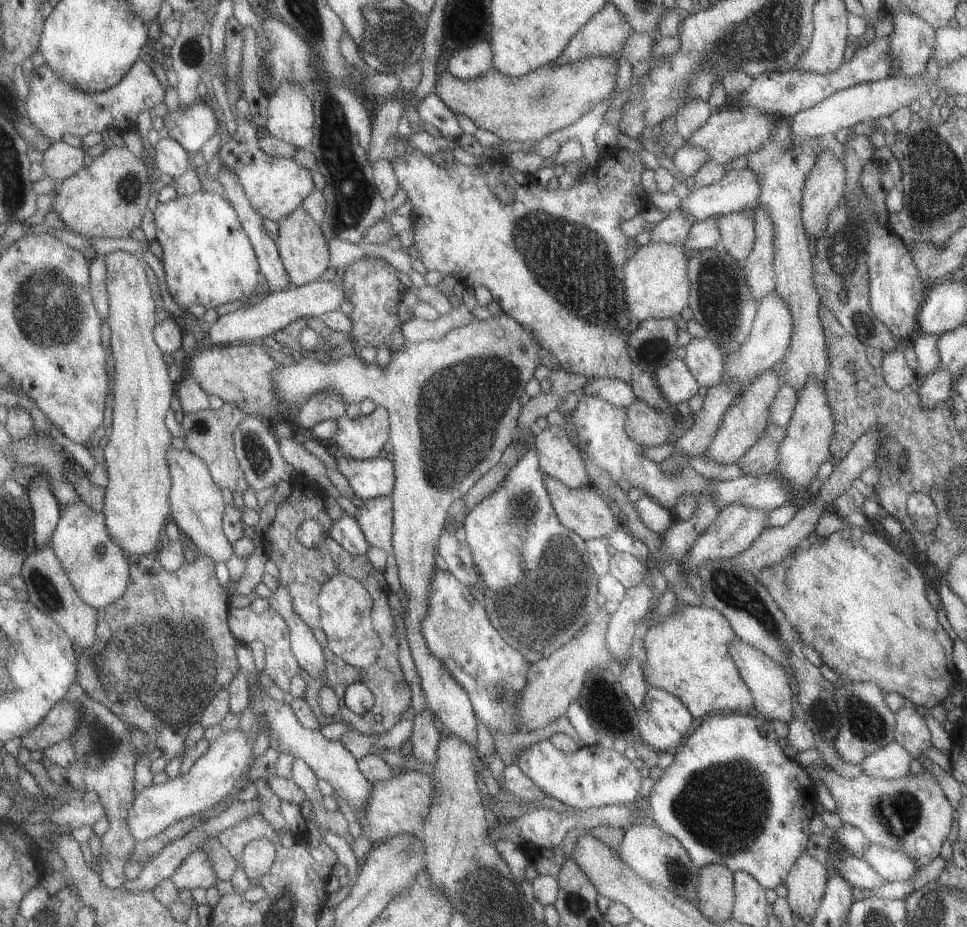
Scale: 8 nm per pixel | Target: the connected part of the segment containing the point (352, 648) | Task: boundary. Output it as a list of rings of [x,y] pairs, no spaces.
[[[346,573],[334,574],[323,584],[318,601],[323,610],[321,625],[329,636],[332,650],[346,662],[360,668],[376,664],[384,642],[382,636],[373,630],[374,598],[368,587],[360,579]]]

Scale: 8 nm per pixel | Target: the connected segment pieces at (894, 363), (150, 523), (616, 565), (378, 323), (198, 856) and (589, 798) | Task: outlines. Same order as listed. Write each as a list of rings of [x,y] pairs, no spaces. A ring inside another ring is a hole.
[[[899,348],[885,353],[881,362],[881,369],[886,384],[895,391],[903,392],[908,385],[916,382],[916,380],[921,380],[919,375],[910,368],[904,353]]]
[[[116,251],[107,256],[109,266],[109,295],[111,300],[111,309],[109,312],[109,324],[112,330],[111,348],[116,359],[116,383],[115,383],[115,400],[113,424],[109,429],[109,444],[105,449],[105,466],[109,472],[109,483],[106,487],[106,497],[104,502],[104,512],[106,522],[110,532],[114,538],[127,550],[130,557],[134,555],[148,555],[154,550],[159,551],[162,547],[162,541],[165,540],[165,533],[168,526],[173,520],[173,504],[171,503],[171,493],[173,492],[173,474],[171,473],[171,456],[169,453],[174,446],[175,434],[170,430],[167,423],[167,416],[173,408],[174,398],[178,395],[178,383],[170,378],[170,366],[164,360],[165,350],[157,343],[155,338],[155,330],[158,326],[158,318],[156,318],[156,300],[154,300],[154,290],[150,286],[148,274],[146,274],[146,263],[140,255],[131,254],[128,251]]]
[[[616,551],[609,560],[609,573],[617,578],[624,586],[629,589],[639,585],[645,580],[649,568],[646,564],[634,558],[631,554]]]
[[[368,255],[364,256],[364,258],[358,259],[354,262],[354,264],[351,264],[346,269],[345,276],[343,278],[343,286],[346,289],[347,298],[354,306],[354,310],[350,314],[352,320],[354,321],[352,336],[359,349],[366,348],[366,346],[374,346],[378,349],[382,348],[382,346],[388,342],[392,343],[391,352],[394,352],[395,349],[403,347],[410,342],[403,331],[406,322],[399,317],[401,302],[405,300],[405,296],[410,290],[408,281],[406,280],[404,274],[392,266],[388,260]]]
[[[200,849],[183,863],[171,878],[182,889],[204,888],[210,890],[221,880],[211,854]]]
[[[548,740],[538,741],[520,753],[516,763],[546,796],[574,809],[628,804],[639,797],[640,781],[643,779],[625,755],[614,748],[604,748],[598,742],[566,754]]]

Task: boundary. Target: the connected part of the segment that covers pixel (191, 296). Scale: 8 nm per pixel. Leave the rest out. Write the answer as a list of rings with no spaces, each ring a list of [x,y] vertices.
[[[202,189],[193,195],[180,195],[174,201],[161,202],[156,208],[157,240],[163,248],[163,264],[167,288],[176,303],[184,309],[193,304],[202,304],[206,308],[220,308],[234,301],[250,299],[260,284],[266,282],[261,260],[253,239],[246,232],[237,207],[230,200],[214,191]]]

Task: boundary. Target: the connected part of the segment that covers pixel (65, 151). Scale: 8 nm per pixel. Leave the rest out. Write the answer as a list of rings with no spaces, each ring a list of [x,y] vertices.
[[[60,141],[44,152],[42,166],[46,170],[46,176],[60,182],[78,174],[86,166],[86,158],[88,153],[85,146],[74,147]]]

